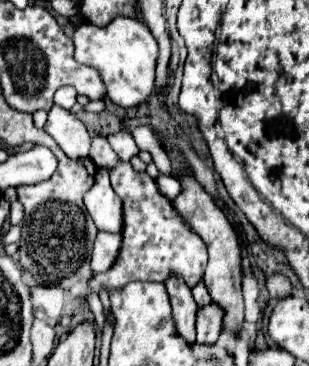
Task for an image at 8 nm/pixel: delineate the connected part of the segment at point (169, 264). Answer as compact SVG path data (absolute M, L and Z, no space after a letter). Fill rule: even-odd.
M96 134L92 138L90 159L97 167L110 168L112 188L124 204L124 240L120 254L108 272L90 280L90 290L98 292L102 286L108 290L122 288L132 280L164 282L170 274L180 274L192 288L204 276L208 262L208 252L202 238L198 238L198 234L192 232L186 222L182 222L178 212L172 208L172 202L162 196L162 192L156 188L156 182L146 172L134 170L130 162L120 160L120 156L112 152L106 134Z

